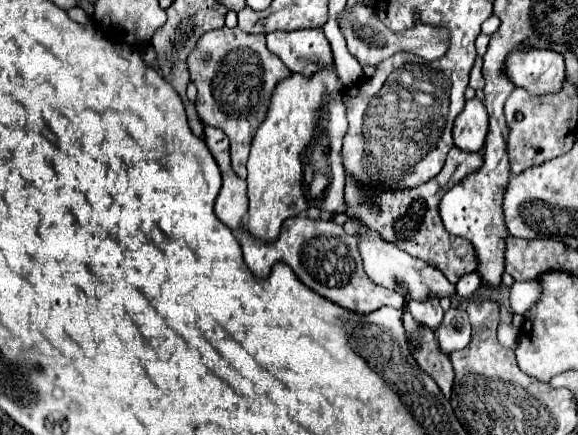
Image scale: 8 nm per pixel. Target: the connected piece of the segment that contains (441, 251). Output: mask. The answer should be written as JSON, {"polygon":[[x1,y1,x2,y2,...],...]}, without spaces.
{"polygon":[[452,147,446,159,444,169,430,179,424,185,418,185,414,189,406,191,374,191,360,187,350,175,346,175,346,205,348,215,360,219,370,229,378,231,384,239,390,243,396,243,398,249,410,253,412,257,418,257,432,265,434,269,440,269,450,283,458,283,458,279,466,273,476,271,478,259,474,245,468,243,462,237,452,237,442,223,438,203,446,191,450,191,456,183,460,183,466,175,472,175,482,165,482,155,478,153,466,153,458,147]]}

